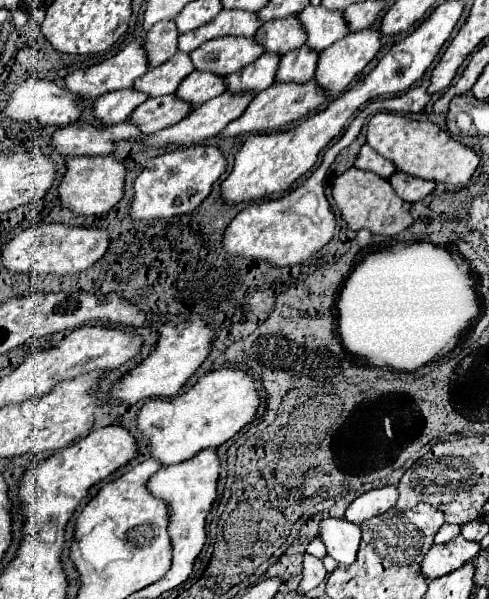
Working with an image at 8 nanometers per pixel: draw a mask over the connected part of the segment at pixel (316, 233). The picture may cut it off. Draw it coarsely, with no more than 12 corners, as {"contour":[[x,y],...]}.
{"contour":[[428,80],[370,102],[302,186],[252,202],[224,248],[292,266],[334,236],[324,176],[368,114],[420,112]]}

